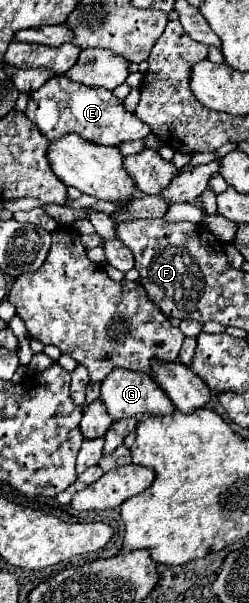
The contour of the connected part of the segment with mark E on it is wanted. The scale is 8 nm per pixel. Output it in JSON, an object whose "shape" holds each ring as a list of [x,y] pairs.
{"shape":[[[52,76],[42,88],[30,92],[26,114],[48,140],[76,132],[90,142],[102,146],[118,146],[126,140],[142,140],[146,134],[150,134],[150,128],[140,122],[136,114],[126,112],[124,104],[116,100],[112,92],[76,84],[66,76]]]}

